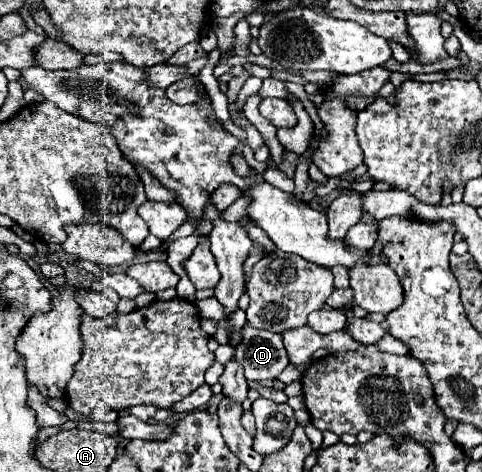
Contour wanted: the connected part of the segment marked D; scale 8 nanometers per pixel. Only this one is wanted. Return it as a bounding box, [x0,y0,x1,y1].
[235,326,289,382]

